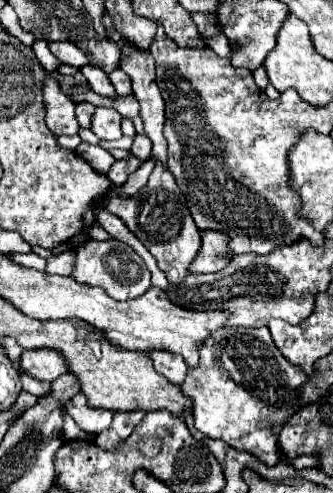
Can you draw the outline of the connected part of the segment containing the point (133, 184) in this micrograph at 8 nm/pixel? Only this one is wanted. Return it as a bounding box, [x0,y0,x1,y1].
[115,162,155,196]

